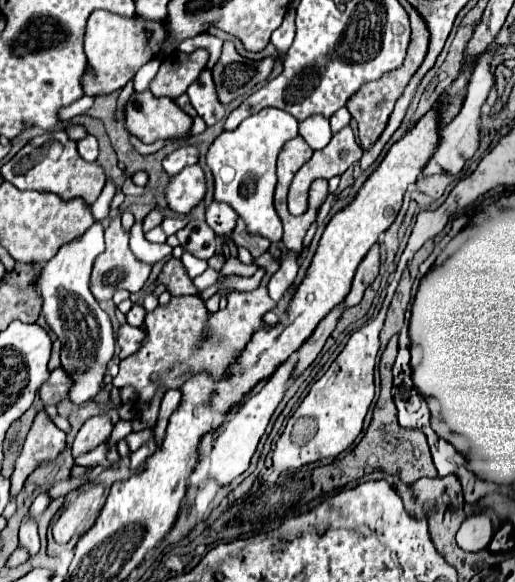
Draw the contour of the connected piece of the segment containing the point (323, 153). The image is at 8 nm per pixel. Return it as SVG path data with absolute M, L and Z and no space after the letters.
M350 126L334 134L324 149L314 151L312 159L296 173L288 192L288 210L292 215L302 215L308 209L308 189L316 179L332 179L342 175L352 163L360 161L362 149L354 139Z

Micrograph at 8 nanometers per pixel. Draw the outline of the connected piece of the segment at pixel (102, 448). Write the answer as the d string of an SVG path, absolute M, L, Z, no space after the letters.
M101 444L87 454L84 454L75 459L75 464L87 466L87 464L112 465L107 461L108 447L106 444Z

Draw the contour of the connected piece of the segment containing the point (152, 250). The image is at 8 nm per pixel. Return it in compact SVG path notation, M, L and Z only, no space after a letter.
M136 221L134 227L130 229L130 249L140 261L146 261L146 263L156 263L156 261L160 261L172 253L172 247L154 245L154 243L144 239L142 221Z

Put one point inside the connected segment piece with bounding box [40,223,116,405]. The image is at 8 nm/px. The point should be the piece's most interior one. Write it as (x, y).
(70, 310)

